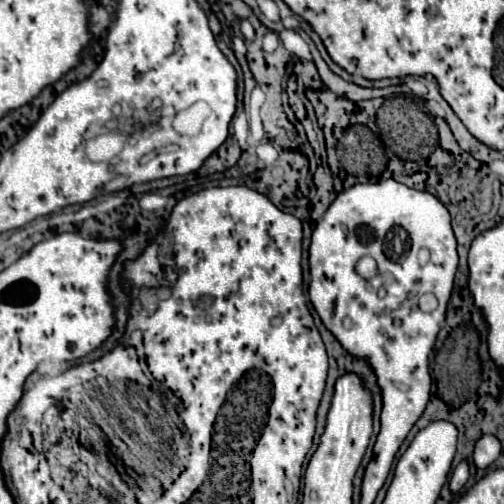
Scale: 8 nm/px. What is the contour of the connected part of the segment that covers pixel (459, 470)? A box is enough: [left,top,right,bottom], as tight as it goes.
[450,460,470,492]

